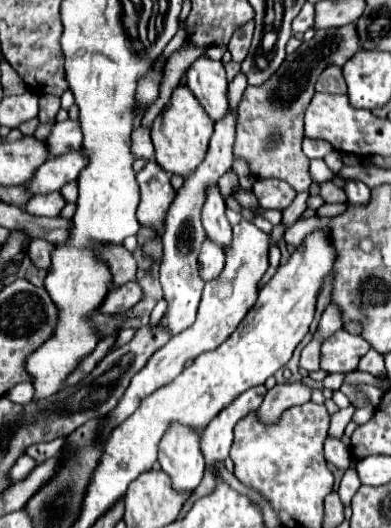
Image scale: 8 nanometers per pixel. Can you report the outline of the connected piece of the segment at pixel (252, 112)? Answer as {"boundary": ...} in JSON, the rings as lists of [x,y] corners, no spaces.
{"boundary":[[[353,23],[331,31],[317,31],[311,41],[303,41],[295,53],[289,53],[281,67],[263,85],[249,85],[245,89],[237,109],[239,117],[233,155],[247,161],[253,177],[287,181],[297,193],[311,187],[313,179],[309,175],[309,157],[301,151],[305,109],[315,95],[315,83],[321,71],[327,65],[343,67],[357,53],[357,49],[359,43]]]}

